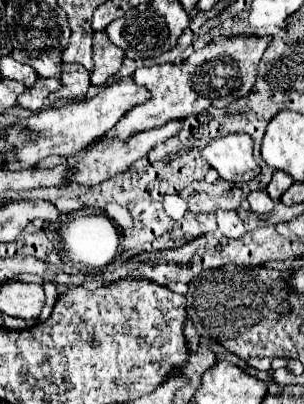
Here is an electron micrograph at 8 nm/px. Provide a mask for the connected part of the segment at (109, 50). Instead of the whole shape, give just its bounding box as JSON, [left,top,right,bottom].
[91,31,123,85]

